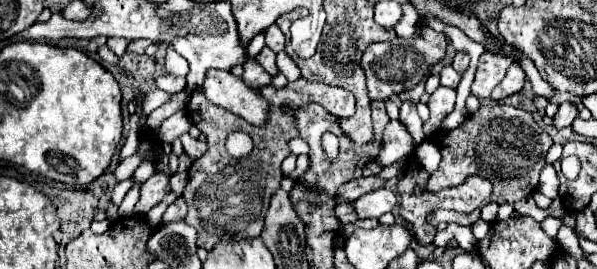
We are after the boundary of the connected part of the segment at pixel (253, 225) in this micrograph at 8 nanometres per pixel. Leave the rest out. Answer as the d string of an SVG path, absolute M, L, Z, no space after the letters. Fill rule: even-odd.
M305 78L289 82L285 88L265 86L261 88L261 94L269 100L271 112L269 112L269 122L259 128L247 124L243 118L237 118L209 104L201 90L195 90L191 94L191 102L187 110L193 122L197 124L197 128L207 134L207 144L209 144L207 154L193 160L189 168L189 184L183 192L183 200L189 206L185 222L189 226L195 226L197 230L197 248L211 250L219 240L225 238L241 240L261 234L269 200L273 192L279 188L283 178L281 162L291 154L289 140L299 136L299 130L295 126L295 110L299 110L299 106L317 102L339 118L349 118L355 114L355 96L349 90L339 86L327 86L323 82L309 82ZM237 130L249 134L253 140L253 152L245 158L233 158L225 150L227 136Z

